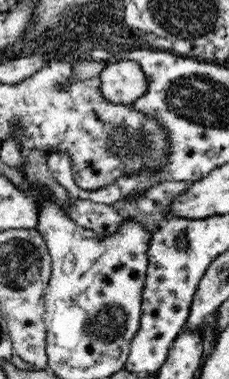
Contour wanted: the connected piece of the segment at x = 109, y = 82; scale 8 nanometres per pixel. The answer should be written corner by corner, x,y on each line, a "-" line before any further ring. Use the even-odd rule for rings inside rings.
136,60
108,63
100,77
99,88
112,103
134,104
147,93
147,73

